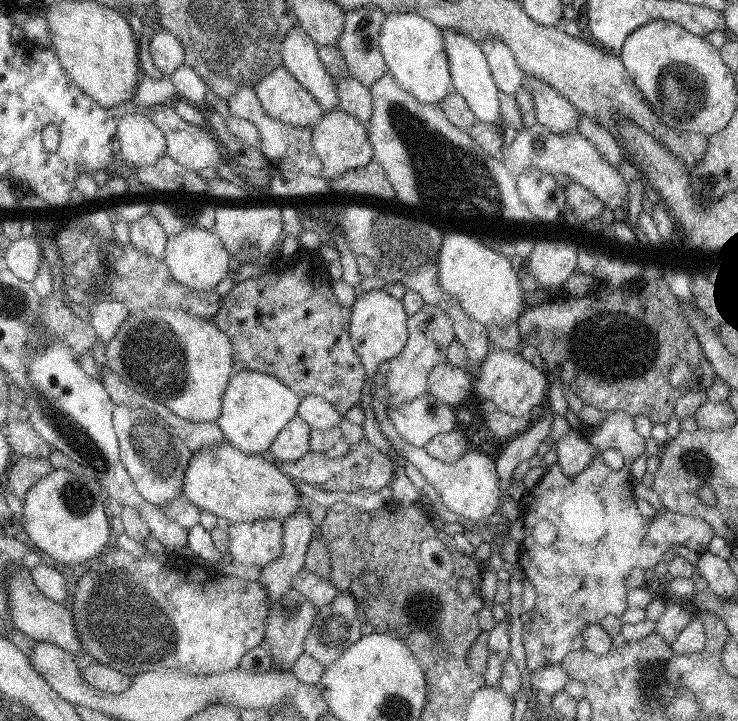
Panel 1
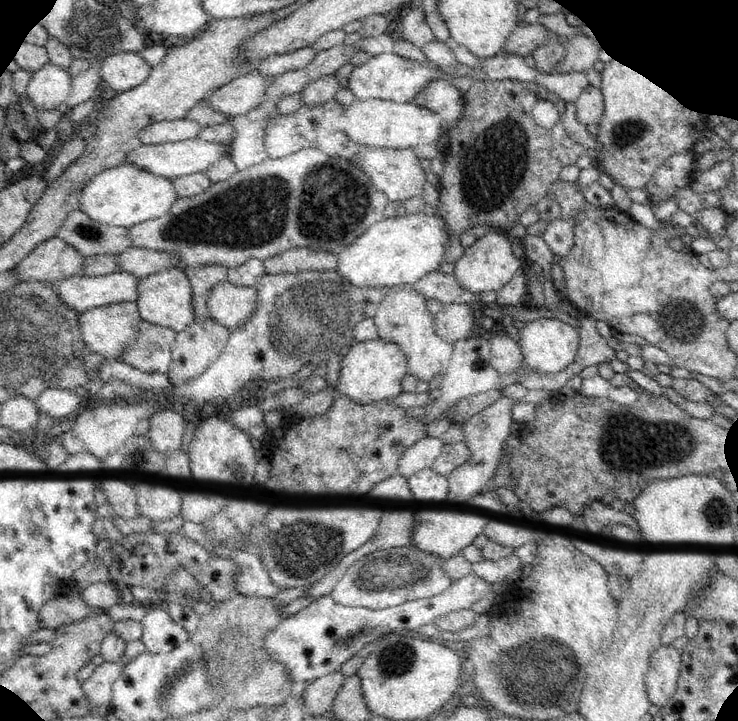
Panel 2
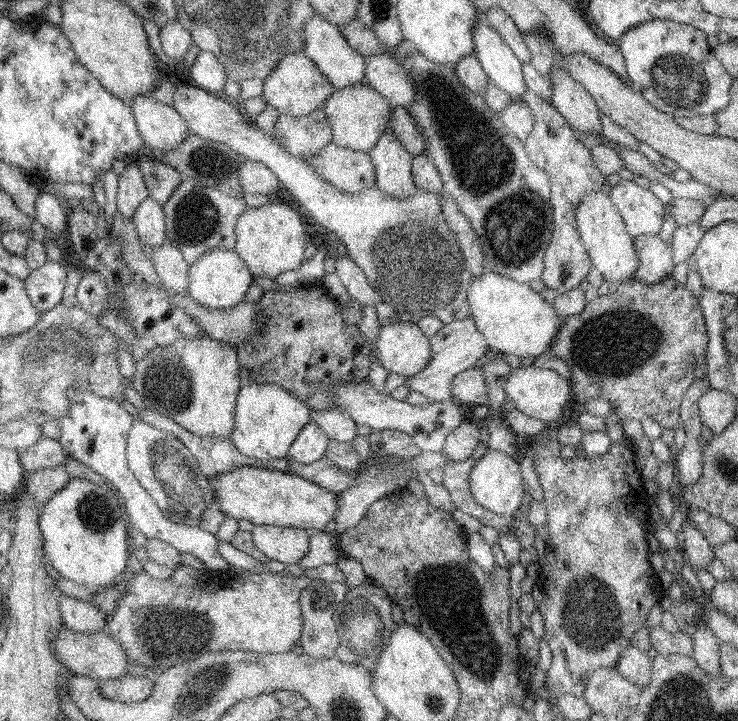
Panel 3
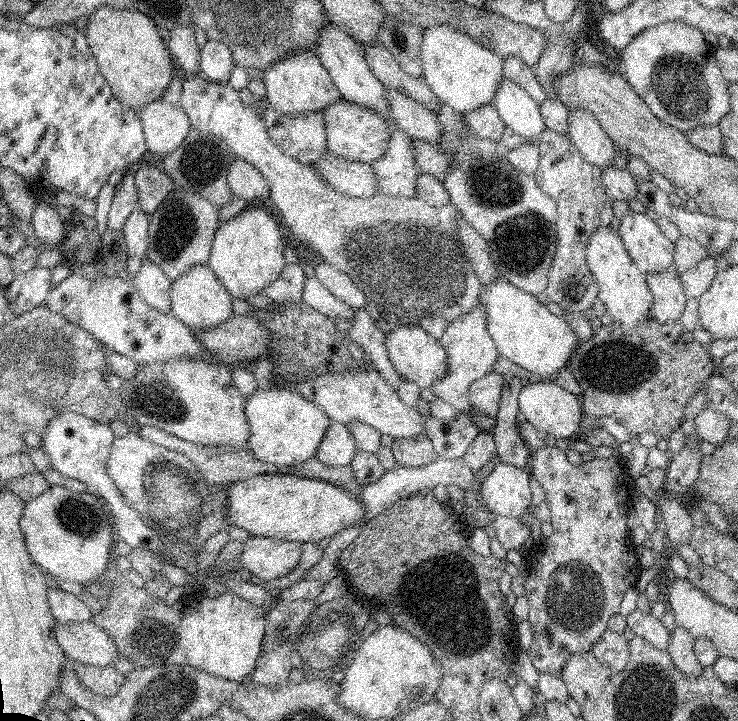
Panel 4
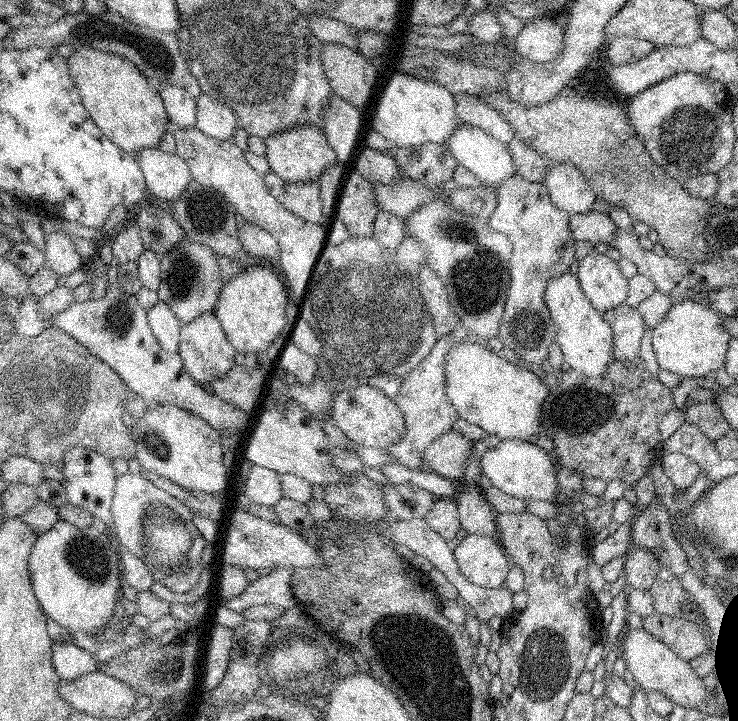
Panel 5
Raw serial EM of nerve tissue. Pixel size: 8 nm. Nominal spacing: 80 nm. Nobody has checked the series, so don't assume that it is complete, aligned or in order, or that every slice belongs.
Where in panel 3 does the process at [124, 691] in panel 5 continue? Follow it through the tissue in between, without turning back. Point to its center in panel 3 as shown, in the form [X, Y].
[91, 655]

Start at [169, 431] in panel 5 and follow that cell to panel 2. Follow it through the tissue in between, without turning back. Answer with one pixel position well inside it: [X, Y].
[320, 520]

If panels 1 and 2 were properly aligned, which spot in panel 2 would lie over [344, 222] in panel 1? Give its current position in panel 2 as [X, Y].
[263, 366]

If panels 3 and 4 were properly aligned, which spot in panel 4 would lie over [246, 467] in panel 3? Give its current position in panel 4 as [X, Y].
[257, 473]

